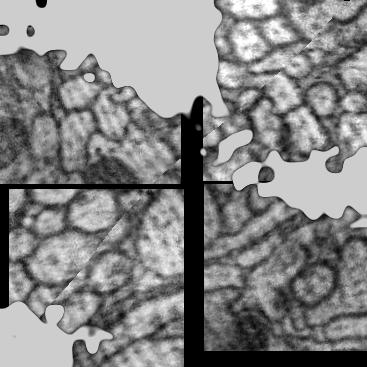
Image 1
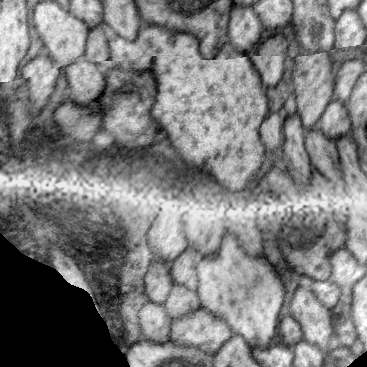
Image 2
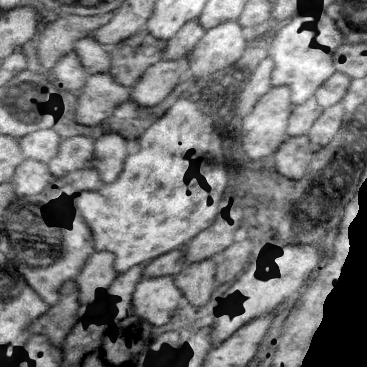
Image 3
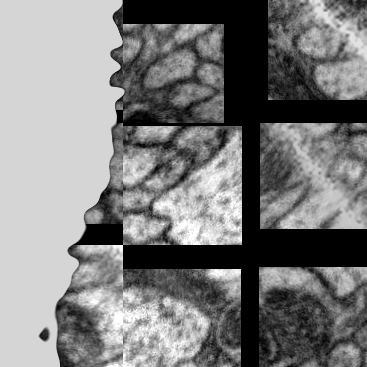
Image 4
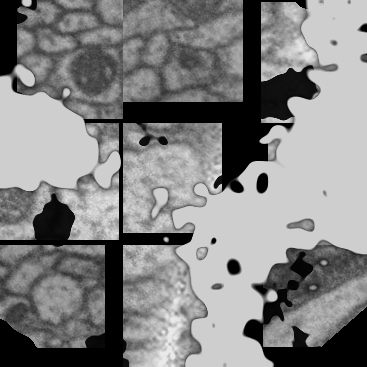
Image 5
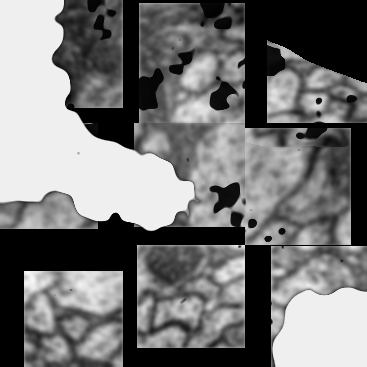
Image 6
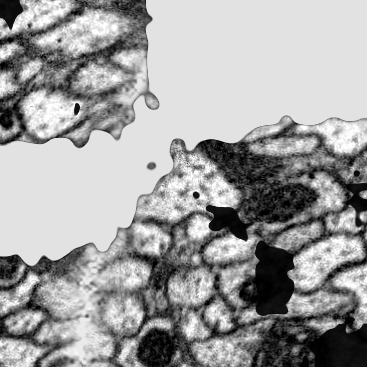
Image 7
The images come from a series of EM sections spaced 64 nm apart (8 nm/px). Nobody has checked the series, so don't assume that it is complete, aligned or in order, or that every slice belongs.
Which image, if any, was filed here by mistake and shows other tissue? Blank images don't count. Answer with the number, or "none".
1

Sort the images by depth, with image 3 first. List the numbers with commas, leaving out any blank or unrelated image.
3, 5, 7, 4, 2, 6

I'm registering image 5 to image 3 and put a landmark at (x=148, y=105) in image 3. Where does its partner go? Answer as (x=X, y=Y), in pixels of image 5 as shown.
(x=157, y=127)

